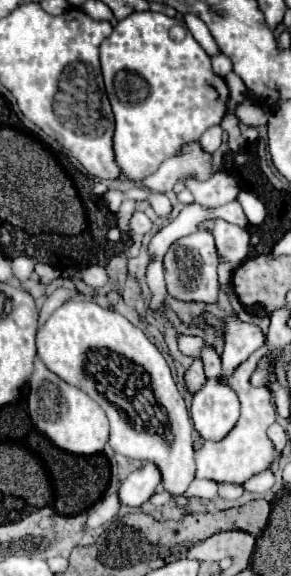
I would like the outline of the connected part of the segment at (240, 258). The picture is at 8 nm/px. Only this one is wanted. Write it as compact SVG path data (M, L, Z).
M214 220L212 234L216 240L216 250L220 256L218 280L226 296L232 294L232 274L244 262L250 248L250 234L246 228L228 224L224 220Z

